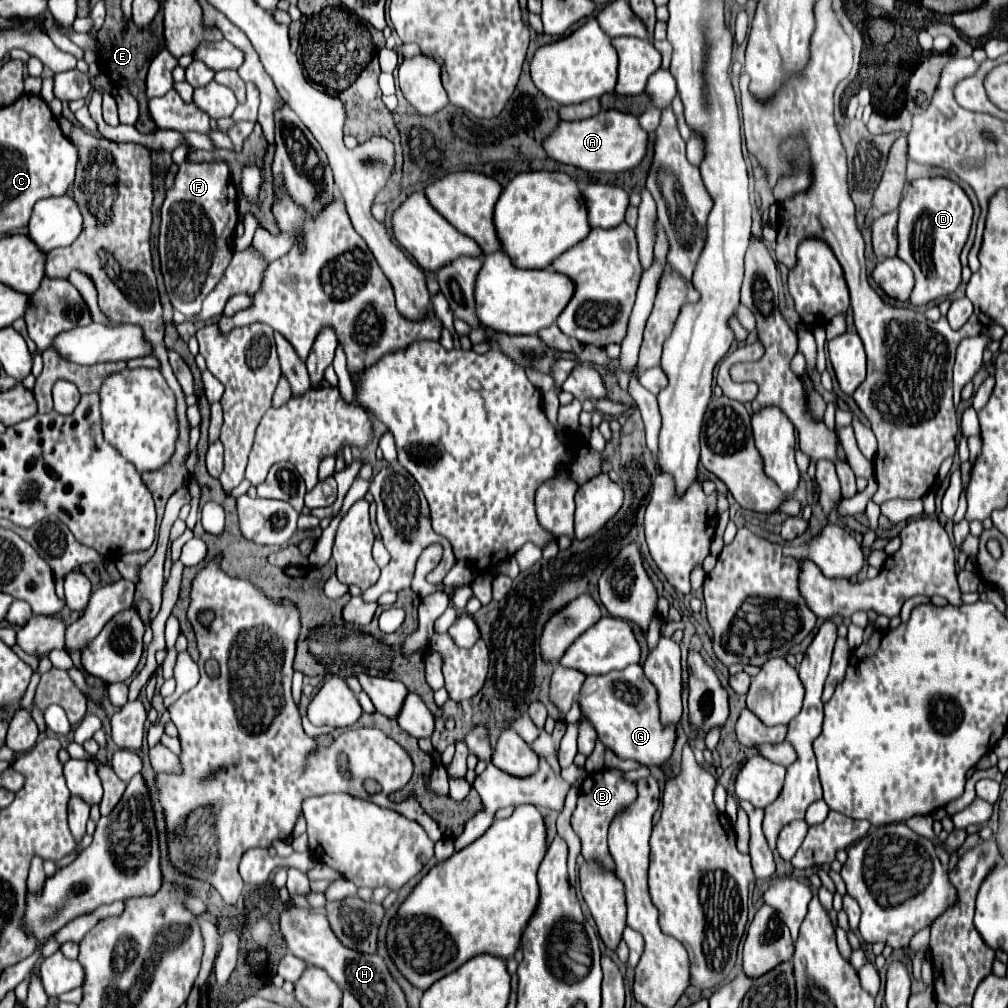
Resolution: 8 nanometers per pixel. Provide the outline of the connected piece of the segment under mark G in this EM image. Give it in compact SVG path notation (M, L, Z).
M632 664L632 666L624 668L622 672L614 670L604 676L588 676L578 700L580 700L580 708L582 708L584 716L590 720L590 724L598 732L598 738L604 742L604 746L612 748L620 758L632 758L644 766L658 766L658 768L664 766L672 758L674 744L676 744L676 724L664 726L660 722L658 692L654 692L654 684L650 684L650 680L646 680L646 674L640 664Z

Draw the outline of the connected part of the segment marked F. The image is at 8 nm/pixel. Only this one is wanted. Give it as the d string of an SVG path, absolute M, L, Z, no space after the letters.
M184 160L178 170L176 184L166 192L162 204L162 224L160 224L160 262L166 282L166 290L174 310L182 312L188 320L198 316L204 298L222 280L232 254L234 254L234 228L238 224L238 190L232 184L230 168L224 160L192 164Z

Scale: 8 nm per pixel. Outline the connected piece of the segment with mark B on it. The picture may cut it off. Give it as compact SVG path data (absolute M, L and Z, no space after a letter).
M606 768L604 774L598 772L596 776L588 776L582 782L582 792L580 792L580 798L578 798L578 806L572 814L572 828L582 840L584 860L596 862L600 868L614 872L614 860L612 860L612 856L608 852L608 844L606 844L608 826L620 812L624 812L630 804L634 804L636 794L638 794L636 782L624 778L624 772L618 770L618 768Z

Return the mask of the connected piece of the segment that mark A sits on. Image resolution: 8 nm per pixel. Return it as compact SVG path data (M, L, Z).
M604 110L588 120L562 120L556 132L544 140L544 148L550 158L562 164L572 164L586 172L626 172L644 160L648 148L648 132L640 128L636 116L618 110Z

